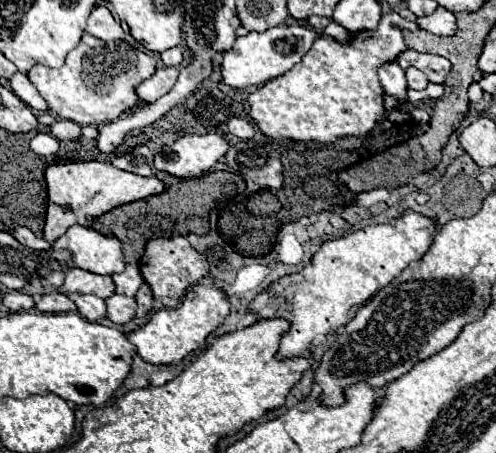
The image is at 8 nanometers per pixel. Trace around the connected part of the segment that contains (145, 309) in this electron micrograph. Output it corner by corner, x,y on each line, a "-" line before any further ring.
143,283
135,295
137,301
137,317
145,317
153,309
153,295
147,283

